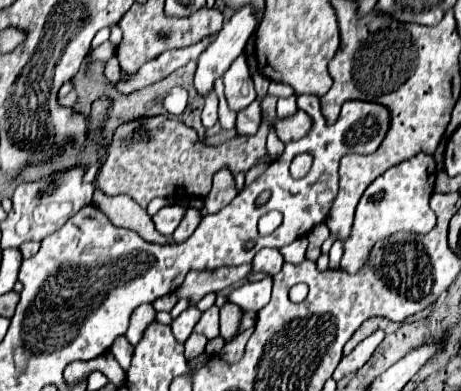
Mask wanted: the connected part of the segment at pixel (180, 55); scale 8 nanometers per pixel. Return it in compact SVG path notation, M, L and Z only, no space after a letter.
M205 37L201 39L199 43L191 45L191 47L185 47L185 49L171 49L171 51L165 51L163 55L159 55L157 59L145 63L129 81L123 81L119 83L119 91L121 93L131 93L135 89L141 89L149 83L155 83L163 77L167 77L171 71L187 65L189 61L197 61L199 55L209 47L209 43L215 39L213 37Z

